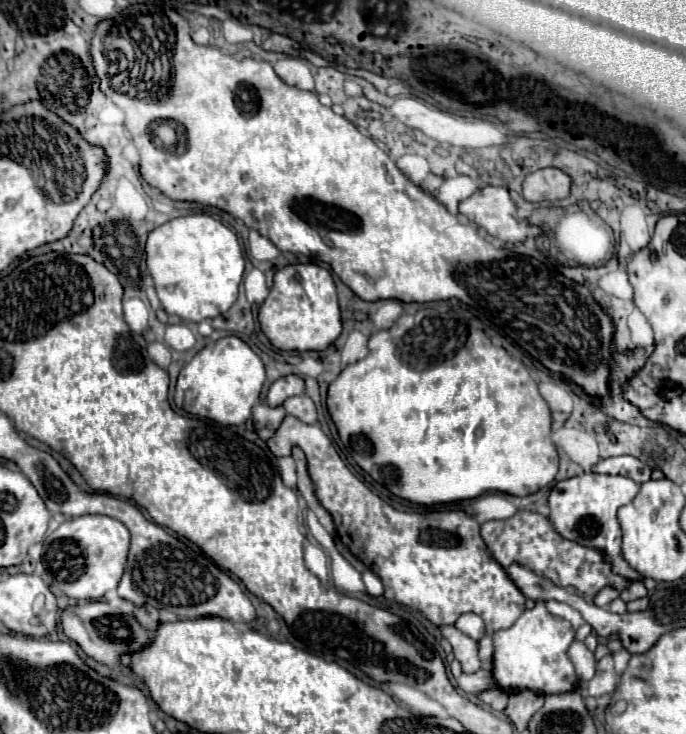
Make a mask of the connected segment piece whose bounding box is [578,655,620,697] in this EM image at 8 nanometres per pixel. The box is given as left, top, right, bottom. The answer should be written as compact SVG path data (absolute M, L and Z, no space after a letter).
M606 655L598 661L596 675L590 681L582 681L578 685L578 691L584 697L600 697L606 693L614 693L618 679L620 679L620 675L614 669L614 659L612 659L612 655Z

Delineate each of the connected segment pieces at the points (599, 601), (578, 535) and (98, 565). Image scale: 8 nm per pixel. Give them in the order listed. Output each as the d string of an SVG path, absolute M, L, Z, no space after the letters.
M606 587L606 589L602 589L602 591L594 597L594 605L598 605L598 607L608 607L614 599L619 597L619 594L613 587Z
M584 473L566 481L558 481L554 489L550 491L548 505L550 505L550 521L554 529L580 545L596 547L606 553L610 563L614 565L614 573L630 579L630 581L642 581L644 577L638 571L630 571L630 565L620 557L620 545L622 545L622 529L616 519L616 511L622 505L628 505L640 485L634 483L630 477L622 475L598 475L598 473Z
M84 515L64 521L44 541L44 563L48 565L54 587L64 595L88 601L100 599L106 591L116 589L126 567L126 555L130 545L130 531L116 519L106 515Z

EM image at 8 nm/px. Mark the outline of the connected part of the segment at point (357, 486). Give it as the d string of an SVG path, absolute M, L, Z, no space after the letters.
M286 415L278 431L274 431L274 435L266 443L276 457L284 457L284 449L292 445L298 445L304 451L316 497L332 515L340 541L350 549L352 555L356 555L366 567L370 567L382 579L386 599L422 613L434 625L454 625L462 613L472 611L484 619L488 635L492 635L498 629L512 627L514 621L522 615L526 597L490 555L486 543L480 537L480 523L476 519L472 519L464 511L428 511L428 515L396 511L392 505L374 495L360 479L356 479L348 471L348 467L342 463L332 441L324 435L320 425L308 425L292 415Z

